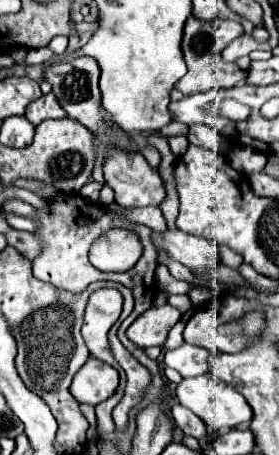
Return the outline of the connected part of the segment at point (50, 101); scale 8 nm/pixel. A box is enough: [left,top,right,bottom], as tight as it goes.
[25,93,67,125]

